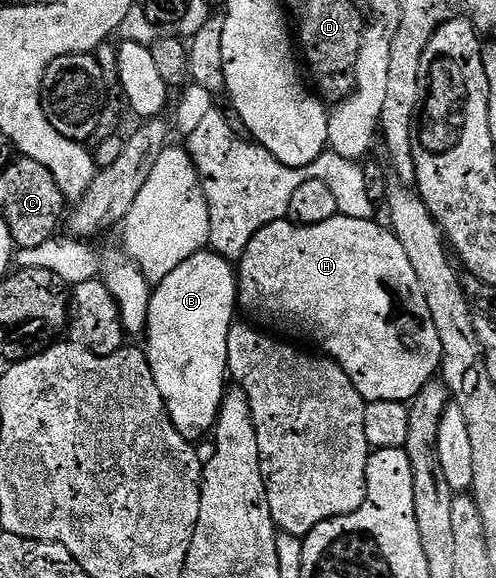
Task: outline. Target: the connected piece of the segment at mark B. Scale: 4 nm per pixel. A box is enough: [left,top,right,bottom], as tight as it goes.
[145,249,237,440]

